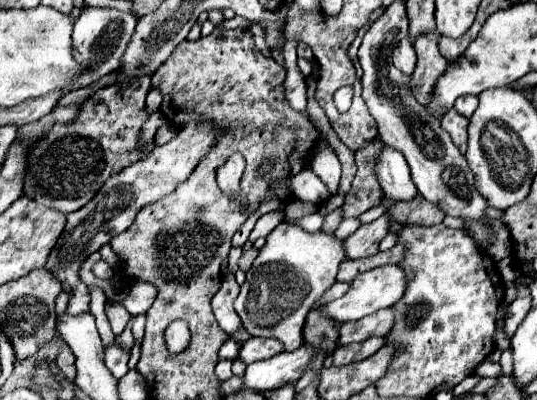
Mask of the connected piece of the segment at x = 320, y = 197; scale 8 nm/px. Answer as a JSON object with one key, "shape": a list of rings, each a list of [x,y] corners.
{"shape":[[[309,168],[301,170],[299,174],[295,174],[291,178],[291,194],[293,198],[301,200],[301,202],[309,202],[309,204],[323,204],[329,200],[329,192],[327,186],[321,182],[319,176],[315,176]]]}

